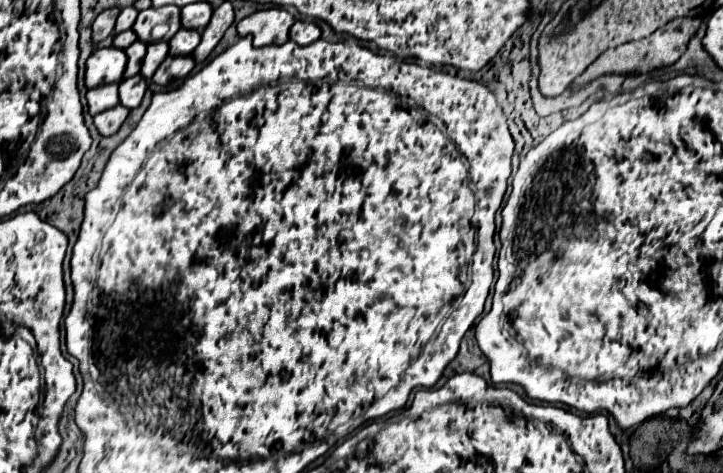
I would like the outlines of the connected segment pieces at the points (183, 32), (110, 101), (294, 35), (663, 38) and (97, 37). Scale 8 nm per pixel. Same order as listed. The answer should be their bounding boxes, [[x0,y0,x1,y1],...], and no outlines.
[[170,29,200,55],[86,83,118,115],[290,21,320,45],[572,17,702,85],[92,9,120,45]]

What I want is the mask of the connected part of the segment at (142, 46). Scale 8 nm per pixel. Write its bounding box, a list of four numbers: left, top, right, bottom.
[124,41,146,79]

